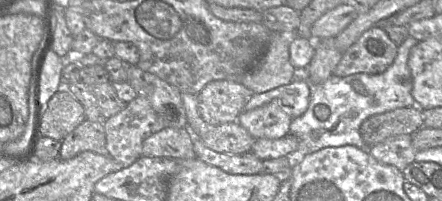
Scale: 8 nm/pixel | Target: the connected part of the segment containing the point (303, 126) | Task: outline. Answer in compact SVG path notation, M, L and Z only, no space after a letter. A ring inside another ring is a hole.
M408 37L398 46L397 55L392 65L381 74L353 74L347 77L332 75L322 84L309 82L310 97L306 112L294 119L290 125L290 135L298 139L298 149L293 157L299 160L308 154L327 147L355 146L369 153L370 147L363 141L360 128L362 123L375 115L383 114L399 108L417 107L412 91L412 77L408 66L408 58L411 49L418 43L412 37ZM359 80L365 86L366 94L357 93L352 82ZM316 105L325 105L330 110L330 115L325 121L320 121L314 114Z

